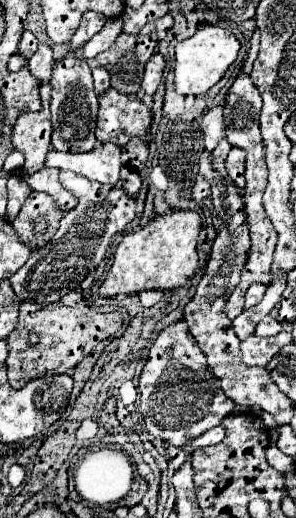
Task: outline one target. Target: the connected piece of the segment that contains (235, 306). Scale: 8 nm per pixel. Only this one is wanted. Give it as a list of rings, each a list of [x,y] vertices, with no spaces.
[[[235,286],[233,294],[227,300],[227,316],[233,320],[237,314],[243,312],[243,298],[245,298],[247,290],[241,290],[241,286]]]

